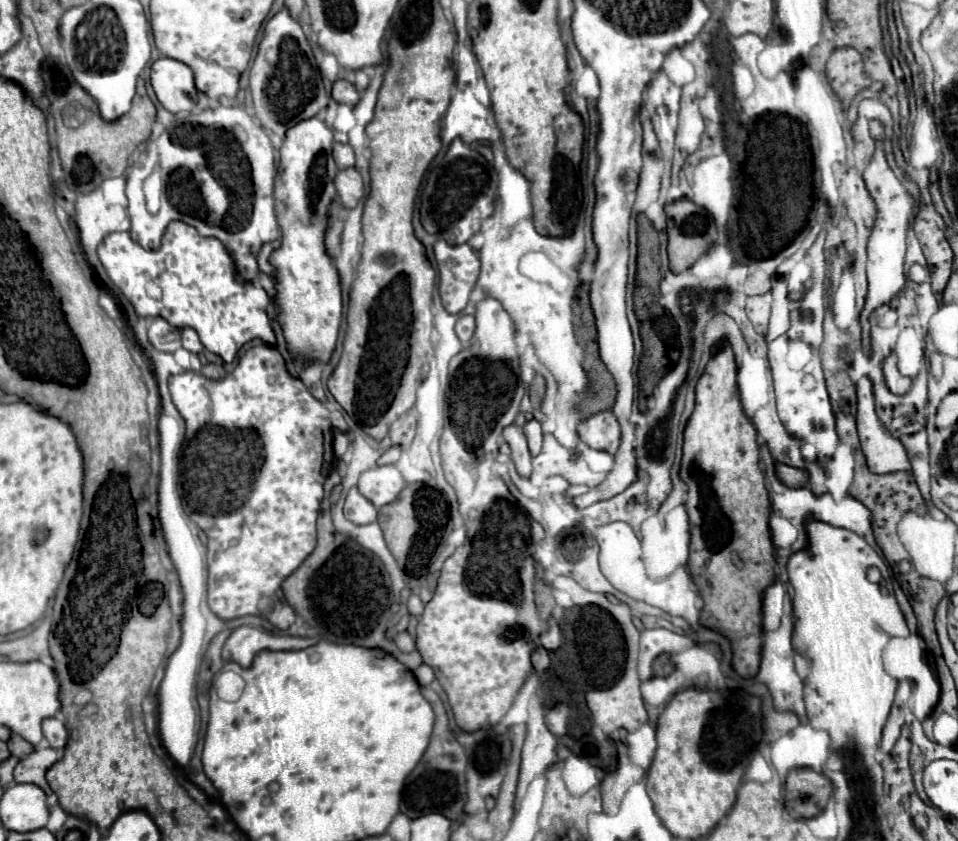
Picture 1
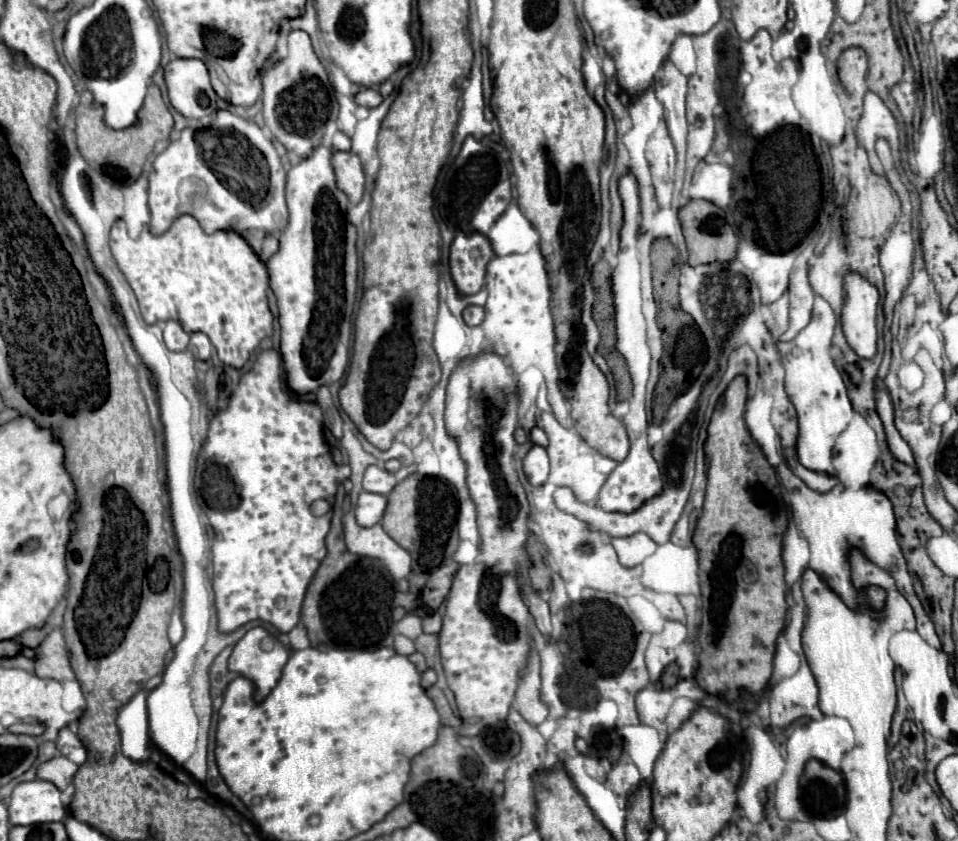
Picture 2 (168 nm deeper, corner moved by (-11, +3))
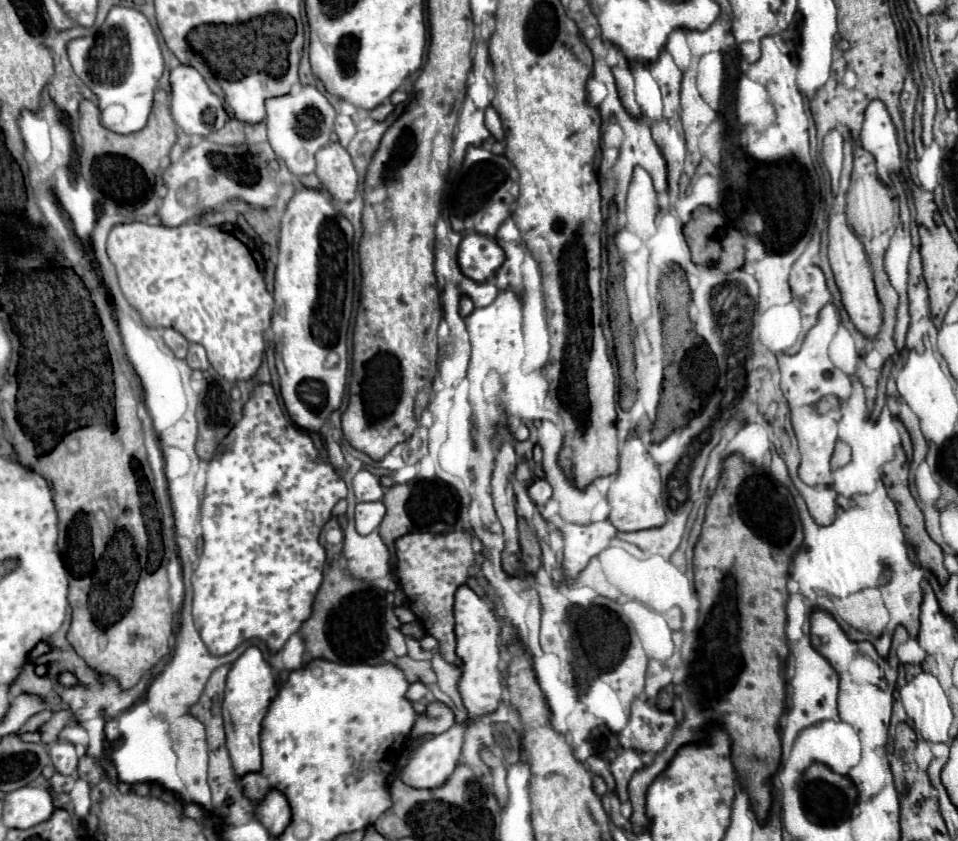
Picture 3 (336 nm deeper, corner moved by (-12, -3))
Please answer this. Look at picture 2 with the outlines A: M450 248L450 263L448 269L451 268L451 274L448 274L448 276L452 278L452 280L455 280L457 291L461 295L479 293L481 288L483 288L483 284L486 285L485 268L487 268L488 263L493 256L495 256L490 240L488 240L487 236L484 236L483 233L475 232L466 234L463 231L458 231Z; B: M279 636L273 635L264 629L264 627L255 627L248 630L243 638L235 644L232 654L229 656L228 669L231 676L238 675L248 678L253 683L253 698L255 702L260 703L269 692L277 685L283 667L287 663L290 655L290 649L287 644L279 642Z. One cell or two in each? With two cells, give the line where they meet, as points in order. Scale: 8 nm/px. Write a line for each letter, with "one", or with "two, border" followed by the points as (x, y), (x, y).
A: one
B: one

